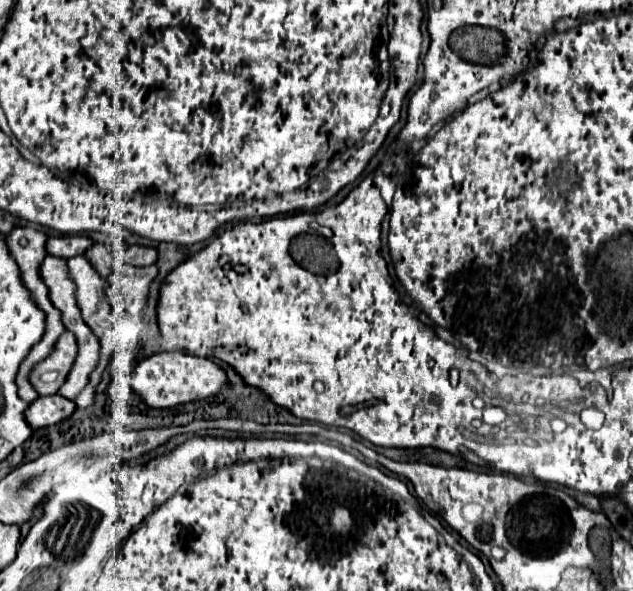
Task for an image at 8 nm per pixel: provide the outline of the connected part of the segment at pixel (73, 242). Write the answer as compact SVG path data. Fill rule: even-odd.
M63 235L63 237L49 237L45 251L49 255L69 259L75 255L83 255L91 247L91 239L85 235Z

